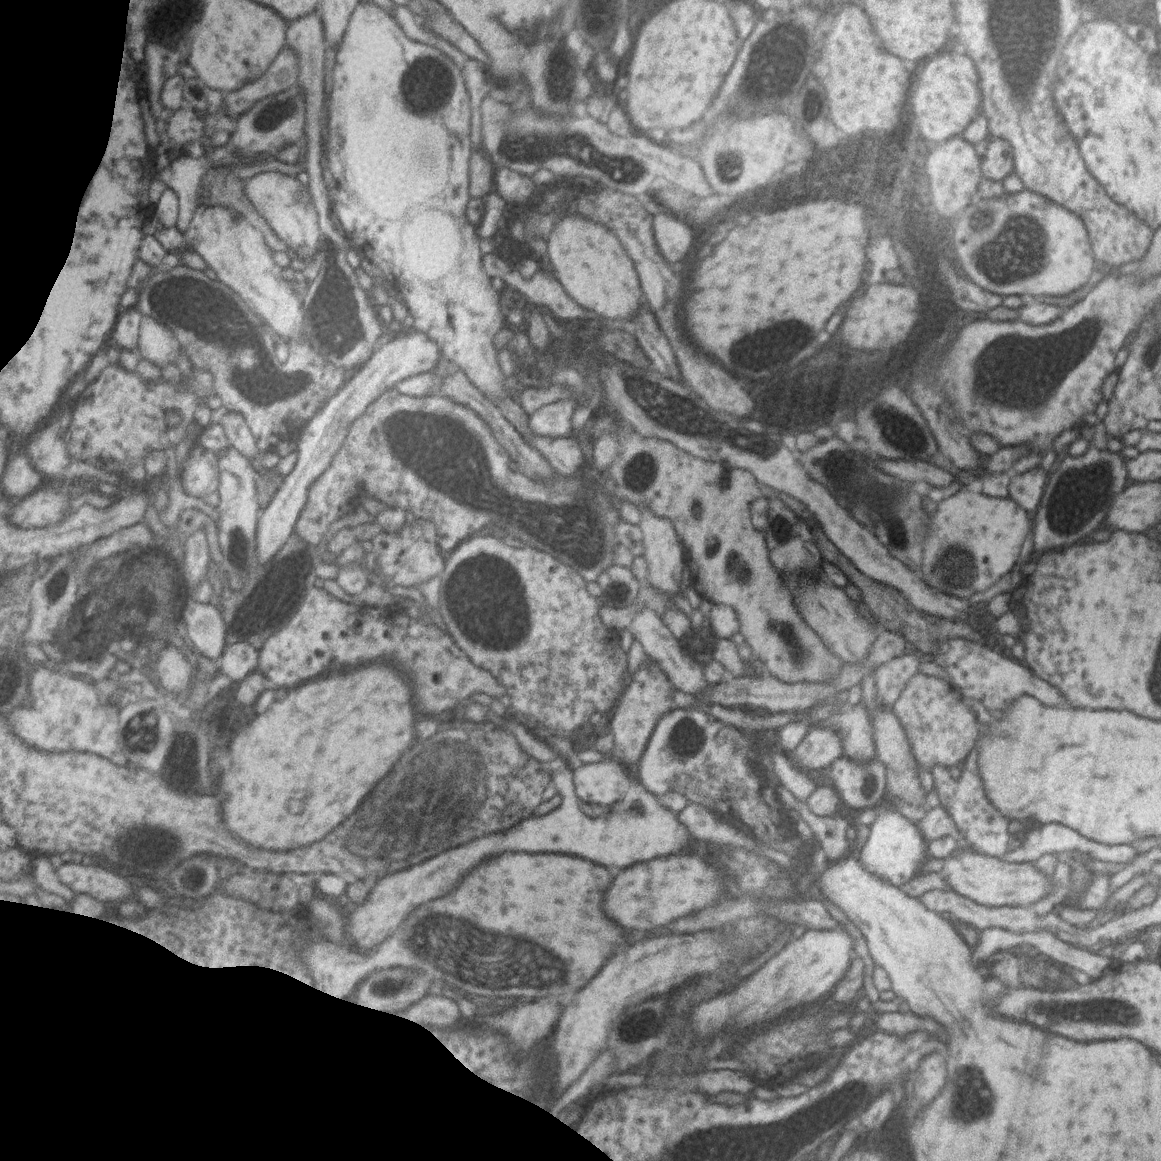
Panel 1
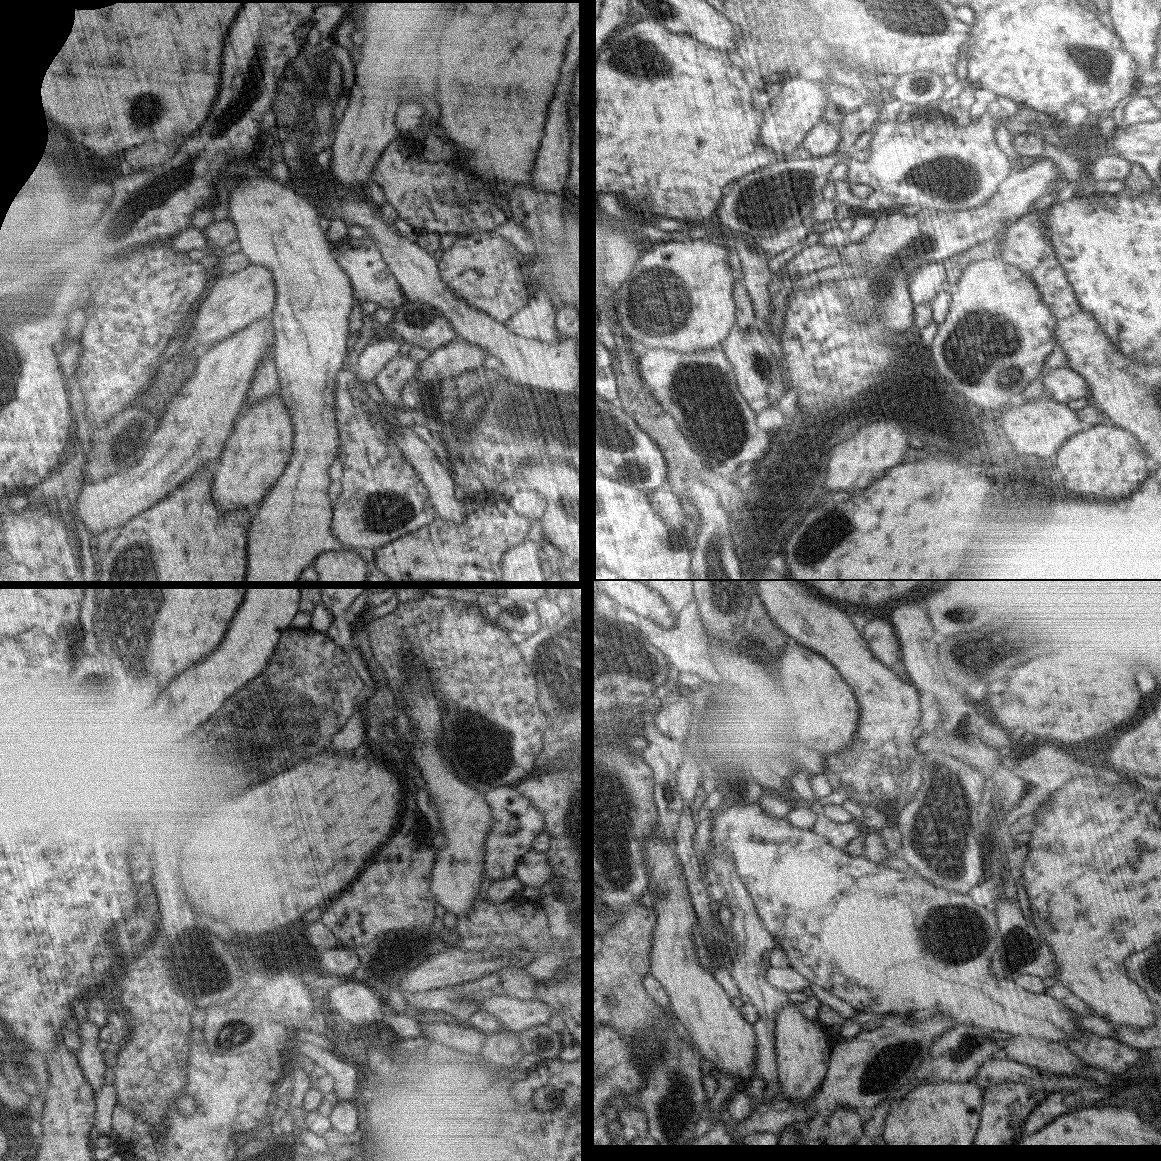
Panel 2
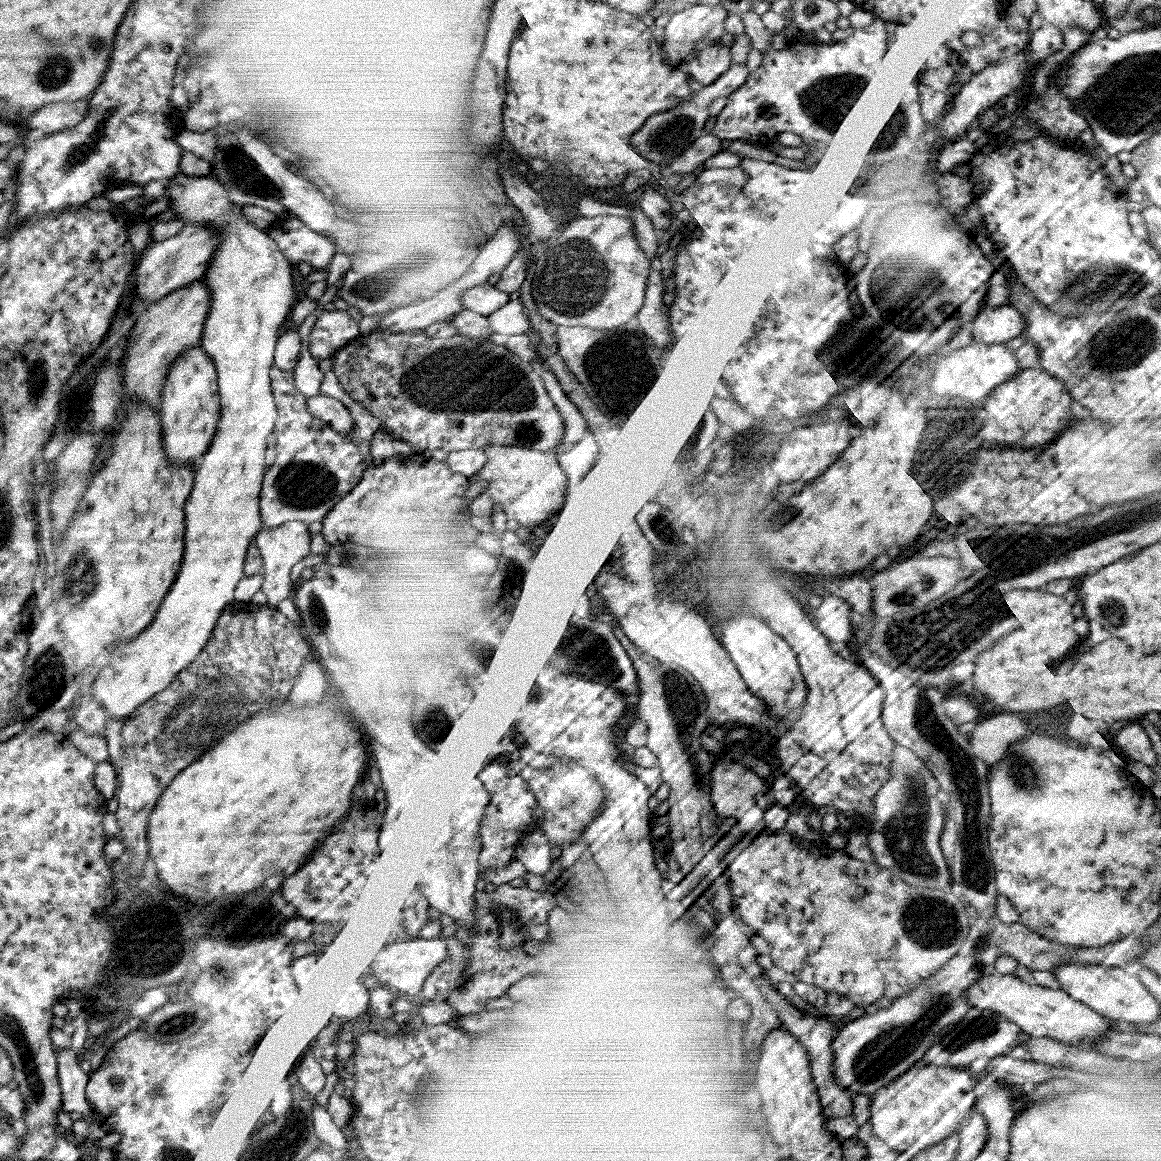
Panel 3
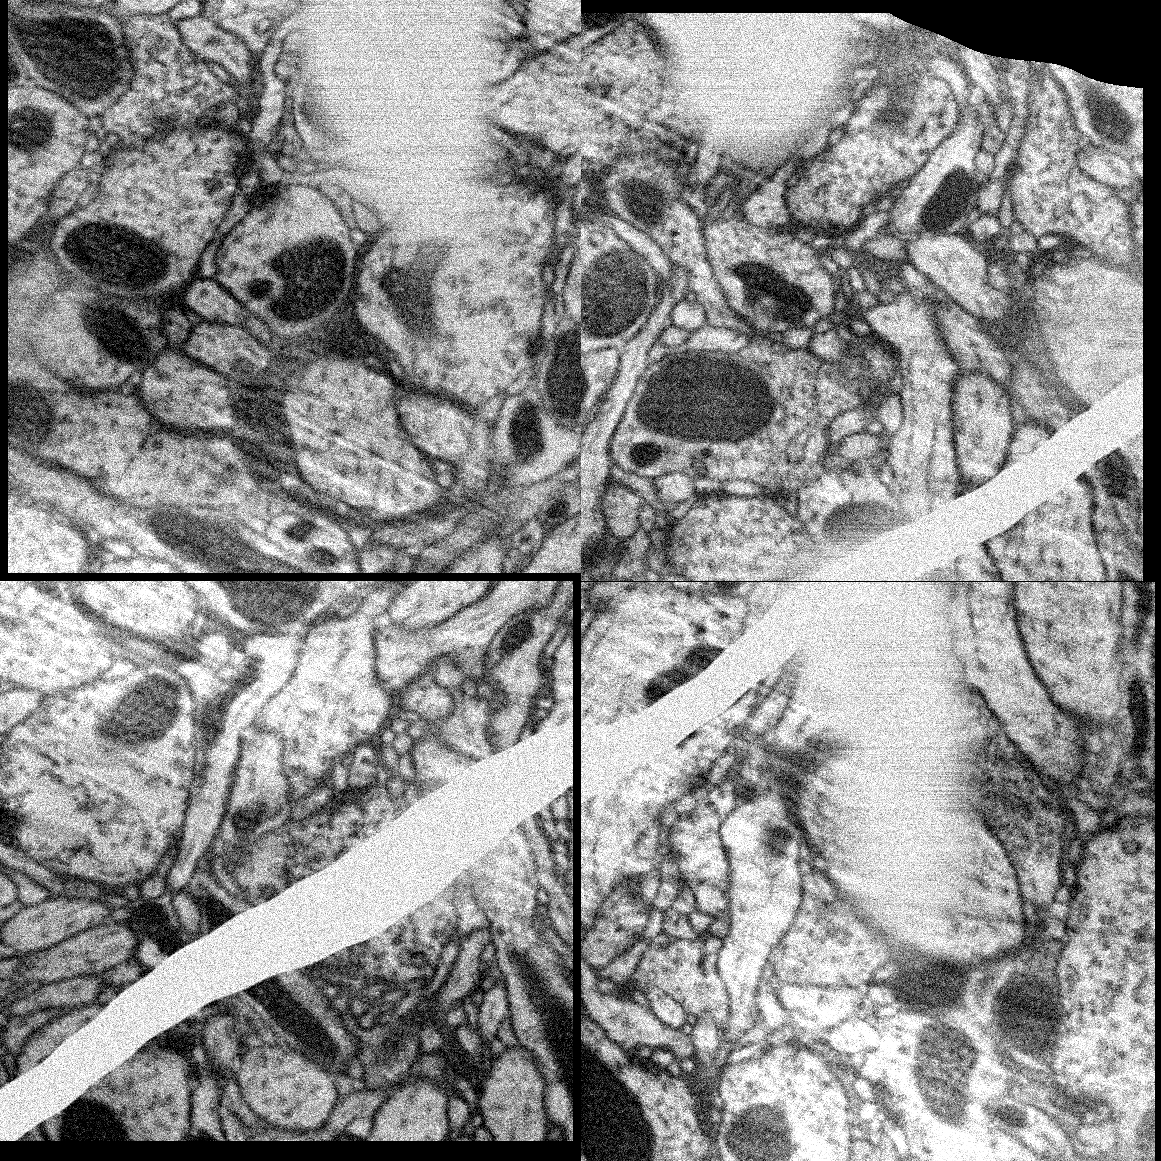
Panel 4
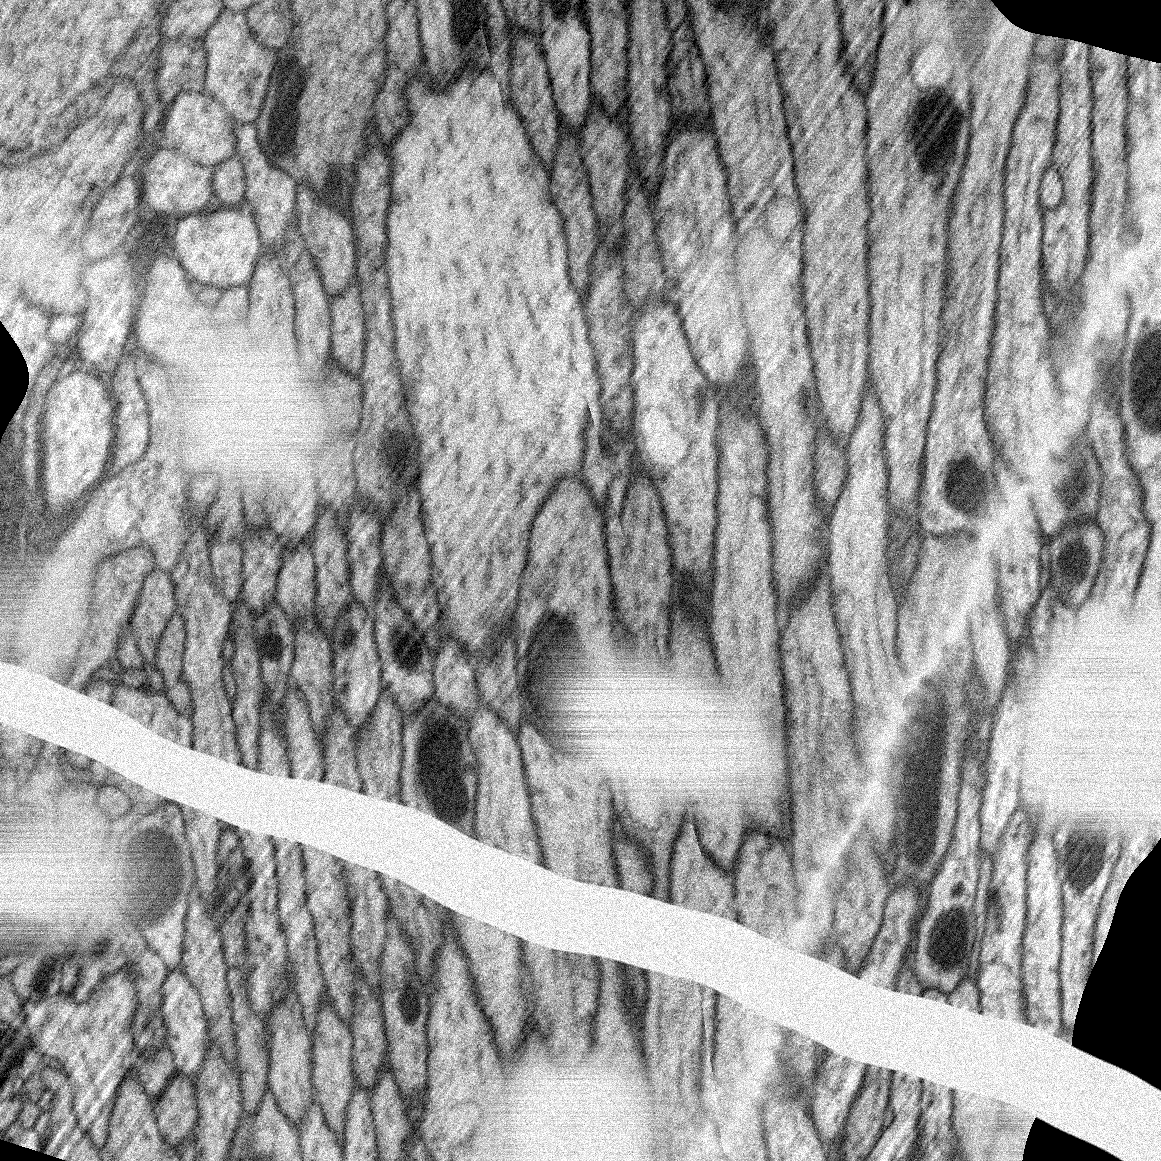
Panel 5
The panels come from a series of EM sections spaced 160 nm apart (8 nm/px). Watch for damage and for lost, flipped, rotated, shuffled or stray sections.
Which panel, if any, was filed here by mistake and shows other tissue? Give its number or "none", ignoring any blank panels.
5

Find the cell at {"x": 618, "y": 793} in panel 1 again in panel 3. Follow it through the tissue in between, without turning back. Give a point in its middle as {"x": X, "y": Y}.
{"x": 281, "y": 548}

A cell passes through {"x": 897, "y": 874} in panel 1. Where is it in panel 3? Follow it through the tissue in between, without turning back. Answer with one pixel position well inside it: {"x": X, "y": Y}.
{"x": 298, "y": 244}

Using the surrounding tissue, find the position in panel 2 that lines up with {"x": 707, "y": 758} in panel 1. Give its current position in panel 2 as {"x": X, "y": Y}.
{"x": 387, "y": 481}

